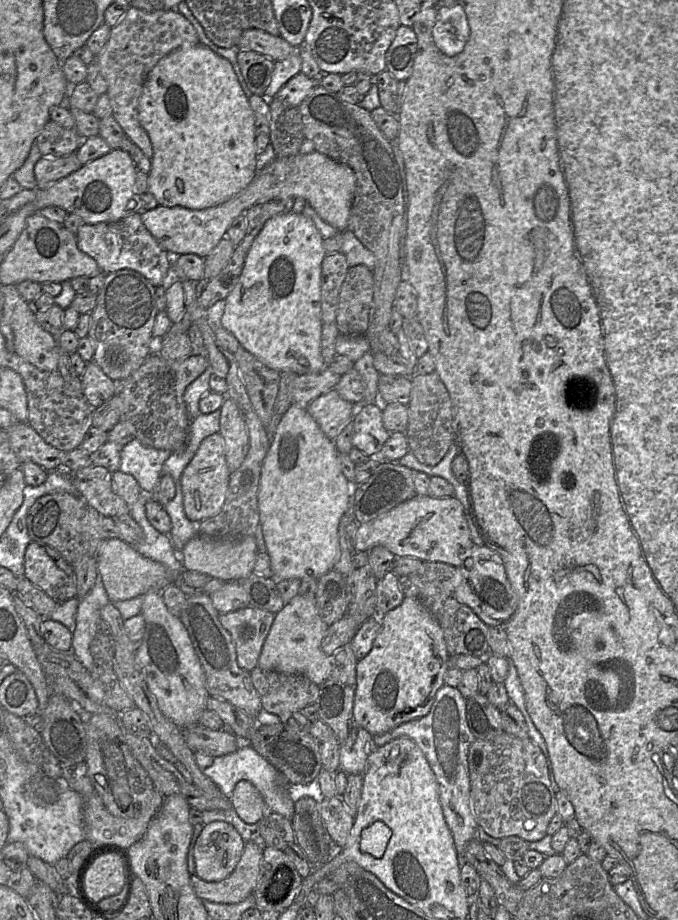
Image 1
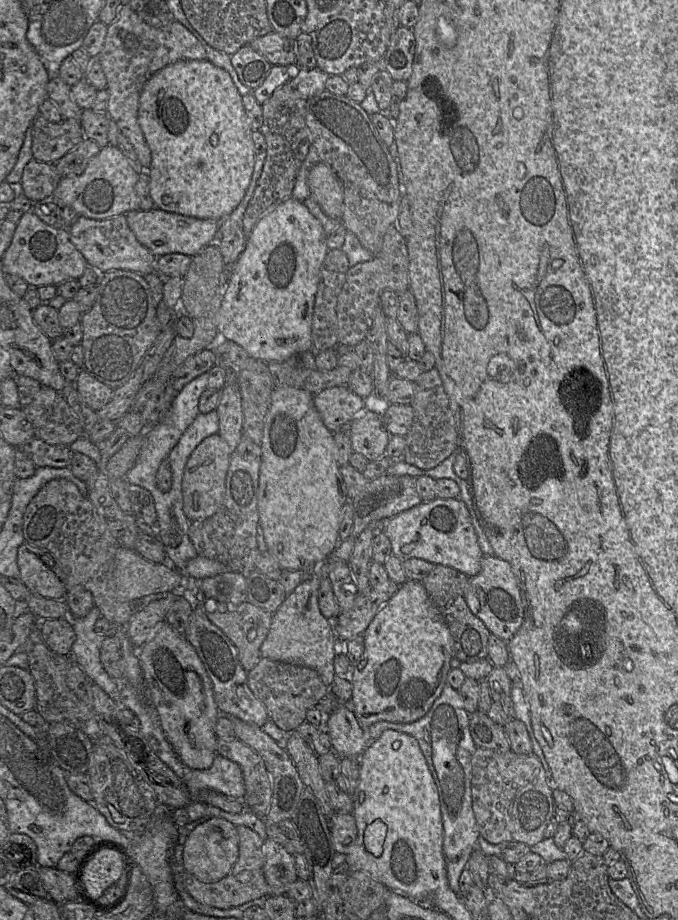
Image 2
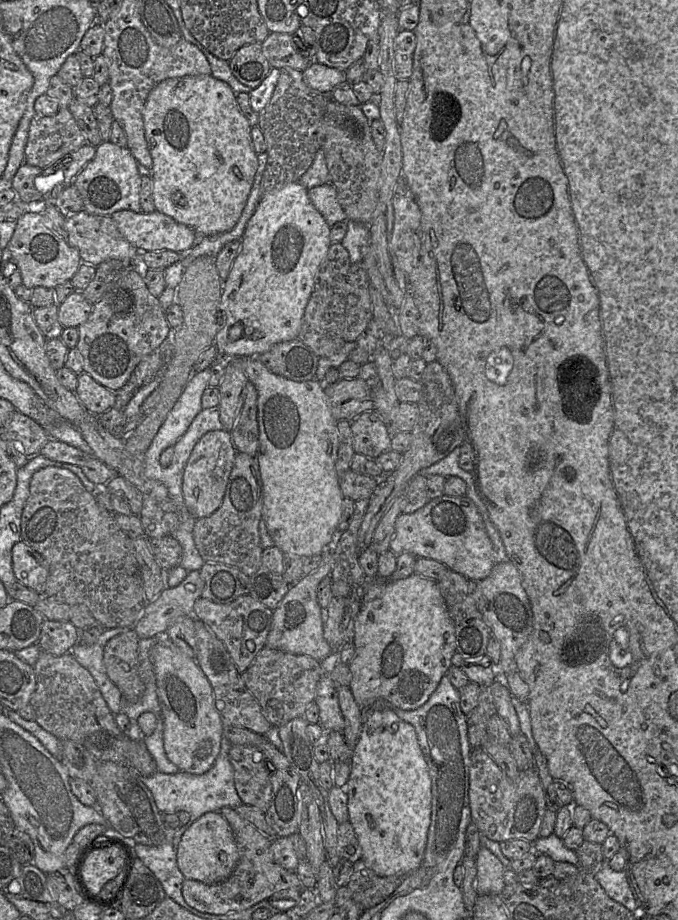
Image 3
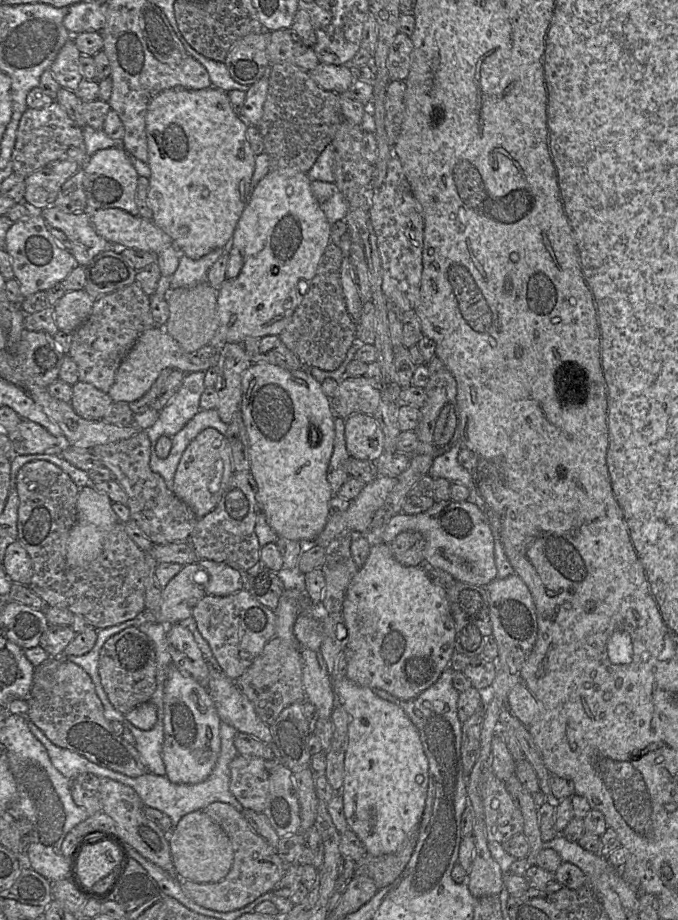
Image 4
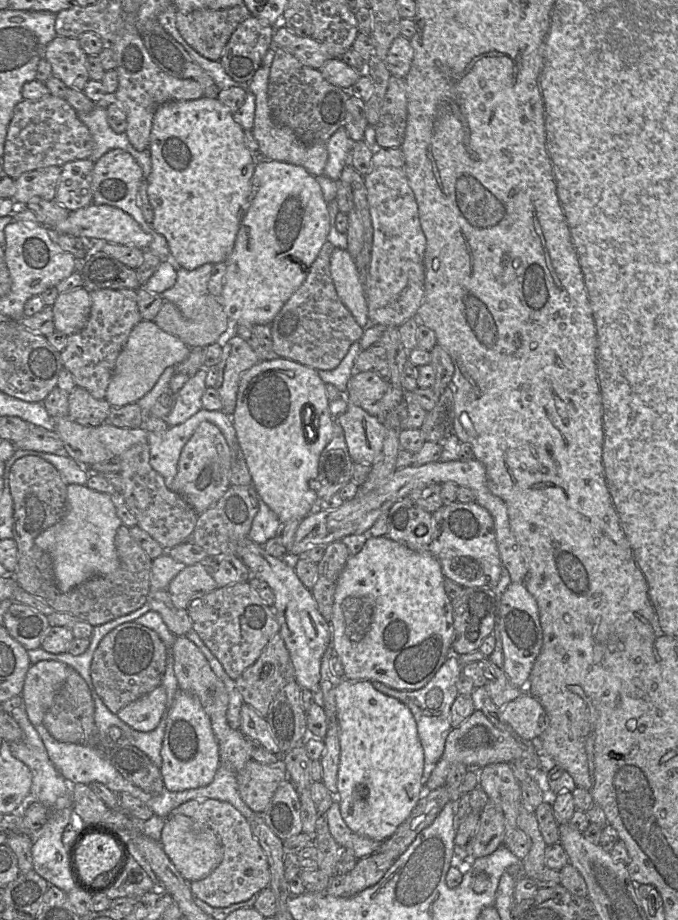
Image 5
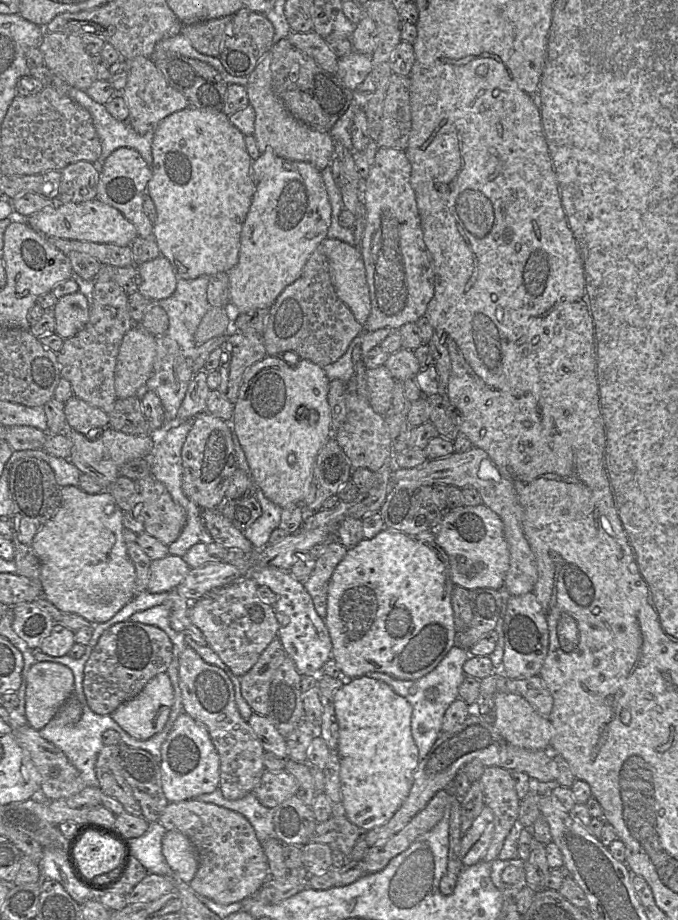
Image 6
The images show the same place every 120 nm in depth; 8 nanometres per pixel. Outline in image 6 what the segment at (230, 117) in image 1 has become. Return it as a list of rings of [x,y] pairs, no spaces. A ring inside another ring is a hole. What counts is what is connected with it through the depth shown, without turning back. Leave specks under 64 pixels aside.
[[[186,107],[157,125],[152,141],[152,178],[147,194],[156,209],[153,237],[178,279],[193,280],[202,275],[228,273],[237,264],[240,234],[255,192],[253,161],[246,149],[245,136],[223,112]]]

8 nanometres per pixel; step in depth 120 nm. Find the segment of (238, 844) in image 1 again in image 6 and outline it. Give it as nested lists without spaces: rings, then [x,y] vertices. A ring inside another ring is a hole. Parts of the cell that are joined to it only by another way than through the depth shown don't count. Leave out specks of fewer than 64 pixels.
[[[166,831],[162,838],[162,853],[173,873],[190,883],[199,866],[199,857],[191,841],[179,831]]]

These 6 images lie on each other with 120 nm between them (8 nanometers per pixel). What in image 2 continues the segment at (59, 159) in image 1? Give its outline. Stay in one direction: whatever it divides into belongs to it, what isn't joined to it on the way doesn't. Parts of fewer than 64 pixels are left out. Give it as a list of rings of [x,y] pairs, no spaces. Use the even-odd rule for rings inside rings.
[[[33,158],[24,167],[18,190],[34,203],[52,199],[61,178],[54,163]]]

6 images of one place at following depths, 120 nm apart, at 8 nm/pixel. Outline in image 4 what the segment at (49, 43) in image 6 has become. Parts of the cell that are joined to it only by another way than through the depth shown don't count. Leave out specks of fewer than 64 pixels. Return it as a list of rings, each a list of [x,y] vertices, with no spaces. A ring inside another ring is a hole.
[[[70,38],[60,49],[50,66],[55,80],[61,87],[75,91],[83,80],[80,70],[80,55],[74,39]]]

